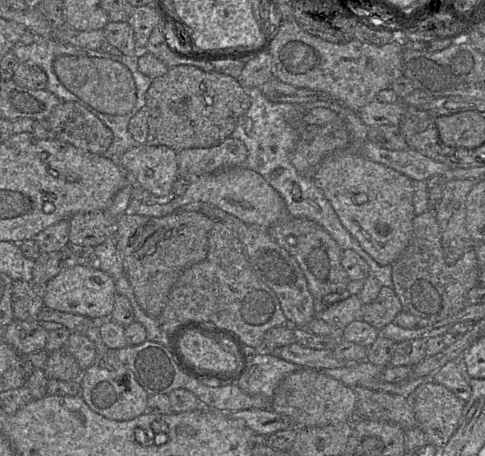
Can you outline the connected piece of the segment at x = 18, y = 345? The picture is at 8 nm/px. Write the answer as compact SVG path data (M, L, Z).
M14 319L5 327L4 342L23 356L45 349L48 333L37 321Z

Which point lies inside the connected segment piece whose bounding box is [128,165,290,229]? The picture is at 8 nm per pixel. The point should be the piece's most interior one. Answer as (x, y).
(243, 193)

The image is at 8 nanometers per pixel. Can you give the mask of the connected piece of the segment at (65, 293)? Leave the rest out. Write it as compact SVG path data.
M96 264L66 267L41 288L44 306L61 312L79 314L97 321L110 318L114 309L115 295L113 278Z

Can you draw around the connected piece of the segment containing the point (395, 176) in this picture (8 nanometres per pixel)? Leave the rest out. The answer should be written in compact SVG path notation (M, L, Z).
M343 149L332 152L321 161L312 181L329 201L344 228L380 266L392 265L403 254L410 242L416 216L411 179L390 167L367 159L355 150Z

